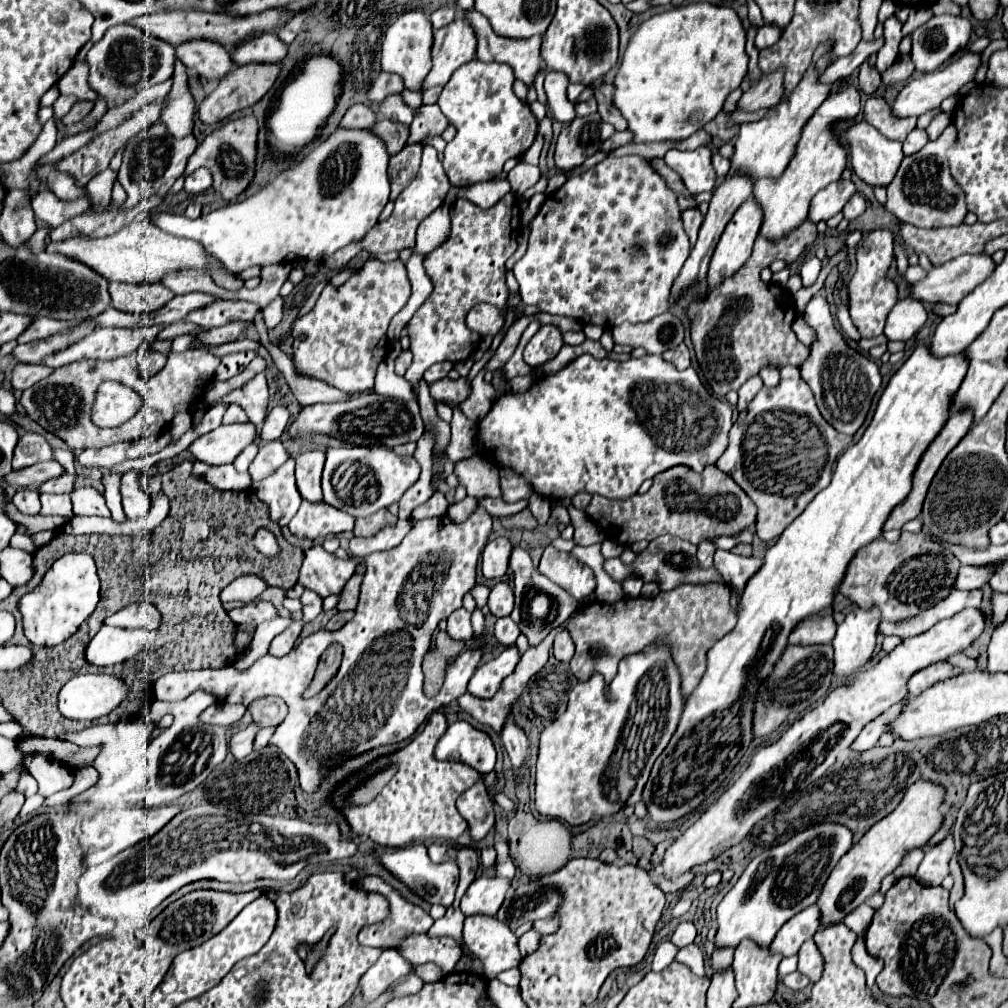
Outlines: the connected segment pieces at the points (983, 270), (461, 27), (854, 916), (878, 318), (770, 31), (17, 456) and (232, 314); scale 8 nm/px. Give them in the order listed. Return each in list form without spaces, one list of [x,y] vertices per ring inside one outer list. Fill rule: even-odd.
[[[980,253],[980,255],[960,255],[960,259],[952,259],[944,265],[932,267],[928,271],[928,275],[918,281],[912,283],[908,287],[908,297],[922,301],[922,303],[950,303],[950,305],[958,305],[970,291],[974,291],[992,271],[994,271],[994,261],[992,257]]]
[[[458,15],[448,27],[438,29],[434,33],[432,71],[428,73],[428,79],[424,79],[424,89],[446,85],[460,65],[476,57],[476,45],[476,31],[464,15]]]
[[[860,905],[860,907],[856,907],[852,913],[848,913],[844,917],[844,925],[848,925],[854,933],[864,935],[866,929],[868,929],[868,925],[870,925],[870,921],[872,921],[872,915],[874,915],[872,907]]]
[[[876,229],[872,233],[868,233],[856,247],[856,263],[858,269],[852,277],[852,281],[848,283],[850,287],[850,317],[854,321],[854,325],[858,327],[862,337],[878,337],[884,331],[884,323],[886,317],[890,313],[890,309],[896,305],[896,285],[886,279],[886,273],[892,265],[894,253],[892,253],[892,237],[890,231],[886,229]]]
[[[764,25],[762,29],[758,29],[758,33],[756,33],[756,39],[754,39],[754,45],[756,45],[756,49],[758,51],[762,51],[762,49],[766,49],[766,47],[772,47],[778,39],[780,39],[780,29],[778,27],[768,27],[768,25]]]
[[[26,433],[20,437],[16,449],[14,449],[14,461],[12,461],[12,469],[24,469],[30,467],[34,463],[40,461],[50,461],[52,455],[52,447],[48,445],[48,441],[38,435],[38,433]]]
[[[218,299],[218,303],[214,303],[212,307],[204,307],[204,311],[194,311],[190,317],[186,317],[186,321],[198,325],[200,329],[214,329],[214,327],[222,327],[234,321],[254,323],[254,317],[258,311],[260,307],[248,301]]]

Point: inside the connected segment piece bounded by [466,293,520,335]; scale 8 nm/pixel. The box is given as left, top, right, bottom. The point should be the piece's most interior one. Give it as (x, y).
(486, 319)

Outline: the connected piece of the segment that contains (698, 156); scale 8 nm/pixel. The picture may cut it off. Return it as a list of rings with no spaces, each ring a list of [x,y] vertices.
[[[702,145],[694,151],[668,151],[664,157],[666,165],[672,167],[686,183],[692,193],[714,191],[716,187],[716,171],[712,167],[712,151]]]

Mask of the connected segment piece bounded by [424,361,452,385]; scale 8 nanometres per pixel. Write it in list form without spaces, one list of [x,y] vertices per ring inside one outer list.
[[[448,361],[436,363],[436,365],[432,365],[432,367],[424,373],[424,381],[426,381],[428,385],[434,383],[434,381],[440,381],[440,379],[444,379],[444,377],[448,375],[450,369],[452,369],[452,363],[448,363]]]

